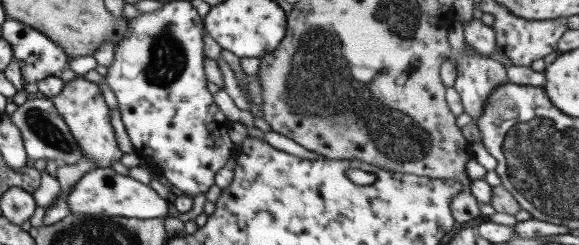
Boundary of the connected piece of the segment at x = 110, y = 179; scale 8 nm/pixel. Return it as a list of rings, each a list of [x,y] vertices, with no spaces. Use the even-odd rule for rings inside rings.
[[[97,168],[83,175],[73,190],[67,194],[67,203],[71,207],[71,214],[85,213],[85,215],[113,215],[130,219],[148,220],[152,218],[163,218],[176,216],[181,222],[195,221],[197,216],[203,212],[207,201],[206,194],[193,197],[193,208],[189,212],[179,213],[169,210],[169,202],[151,187],[143,184],[130,175],[117,174],[112,168]]]

